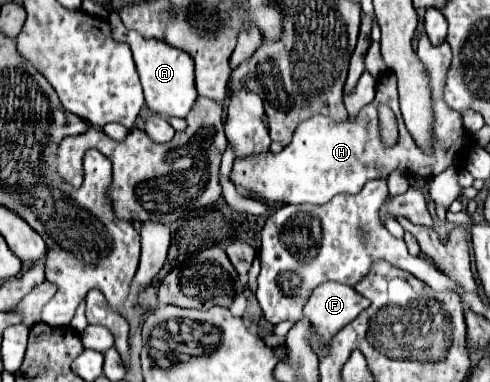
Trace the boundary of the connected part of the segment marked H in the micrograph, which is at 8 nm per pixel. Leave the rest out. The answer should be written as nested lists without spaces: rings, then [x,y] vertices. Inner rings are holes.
[[[420,35],[416,53],[419,59],[425,63],[427,67],[427,74],[429,77],[429,85],[431,89],[431,95],[433,99],[433,109],[435,109],[435,153],[433,155],[425,155],[415,143],[413,143],[413,137],[409,135],[409,131],[405,129],[403,125],[403,119],[401,119],[401,111],[399,111],[399,101],[397,101],[397,79],[393,73],[385,73],[377,85],[377,95],[373,99],[373,103],[369,103],[367,107],[361,109],[361,113],[357,115],[355,121],[343,121],[343,123],[335,123],[331,121],[329,117],[323,117],[323,115],[315,115],[313,119],[307,119],[303,121],[295,135],[293,135],[293,141],[283,147],[283,151],[279,153],[265,153],[265,155],[249,155],[249,159],[235,159],[233,163],[233,169],[231,169],[231,181],[243,189],[247,189],[251,195],[255,197],[261,197],[265,201],[275,201],[275,203],[283,203],[283,205],[289,205],[289,203],[315,203],[315,205],[321,205],[321,203],[327,203],[331,197],[339,195],[339,193],[359,193],[363,189],[363,185],[369,181],[369,179],[381,179],[381,177],[387,177],[391,171],[399,169],[403,171],[403,175],[407,177],[413,177],[413,175],[423,175],[427,179],[439,175],[441,171],[445,171],[449,165],[459,165],[461,169],[461,163],[463,163],[463,155],[465,155],[465,149],[469,145],[469,137],[465,135],[465,129],[463,129],[463,123],[461,123],[461,115],[457,111],[453,111],[443,98],[443,88],[446,81],[446,73],[451,66],[452,51],[449,47],[449,43],[441,43],[441,45],[431,45],[429,37],[427,35]],[[377,105],[389,105],[391,111],[395,113],[395,119],[399,123],[399,139],[395,145],[391,147],[385,147],[383,141],[381,141],[381,135],[379,135],[379,119],[377,119]]]

